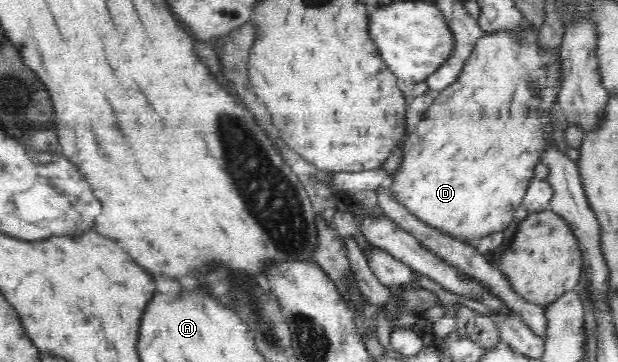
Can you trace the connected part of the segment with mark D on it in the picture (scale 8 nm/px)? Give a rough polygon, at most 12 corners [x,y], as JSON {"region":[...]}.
{"region":[[481,35],[389,189],[458,241],[505,230],[561,64]]}

